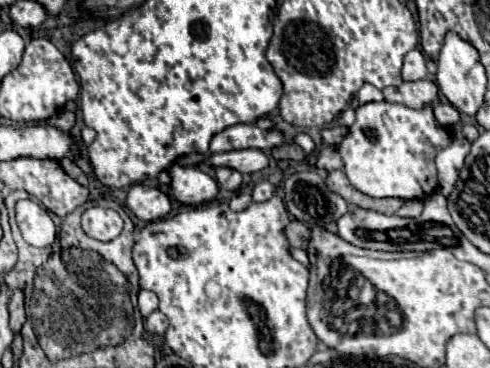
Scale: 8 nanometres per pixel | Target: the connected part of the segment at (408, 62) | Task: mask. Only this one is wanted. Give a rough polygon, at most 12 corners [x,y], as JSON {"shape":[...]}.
{"shape":[[411,50],[403,60],[403,80],[427,78],[425,56]]}

